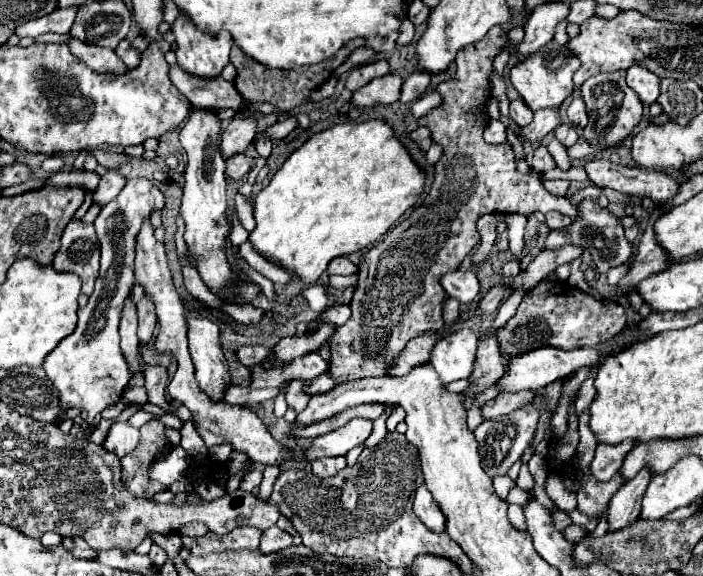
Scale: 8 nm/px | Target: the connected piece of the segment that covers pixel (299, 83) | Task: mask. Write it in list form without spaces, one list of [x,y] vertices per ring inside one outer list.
[[[237,44],[233,46],[231,62],[237,68],[235,86],[239,88],[239,94],[245,100],[249,100],[249,102],[271,102],[273,106],[277,106],[281,110],[293,110],[293,108],[305,104],[309,98],[309,92],[313,88],[321,86],[331,76],[331,70],[335,66],[339,66],[339,62],[333,62],[333,58],[329,58],[321,64],[301,66],[301,68],[293,68],[293,70],[271,70],[271,68],[265,68],[263,64],[259,64],[257,60],[253,60],[251,56],[247,56]]]

